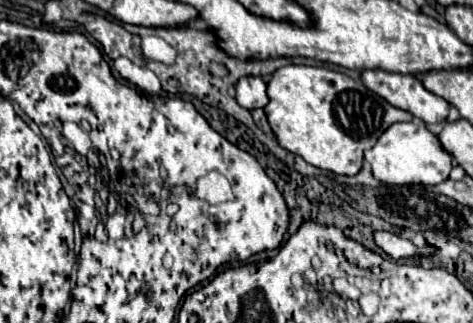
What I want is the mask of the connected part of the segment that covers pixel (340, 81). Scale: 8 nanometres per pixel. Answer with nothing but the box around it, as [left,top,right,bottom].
[263,64,413,176]

